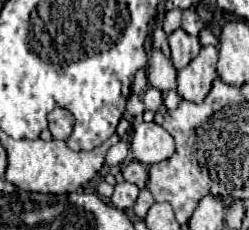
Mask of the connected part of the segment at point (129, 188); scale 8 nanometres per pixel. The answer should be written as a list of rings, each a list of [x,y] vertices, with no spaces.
[[[121,182],[121,184],[115,184],[115,194],[111,196],[111,202],[119,210],[129,210],[135,204],[137,196],[139,196],[139,188],[135,184]]]

